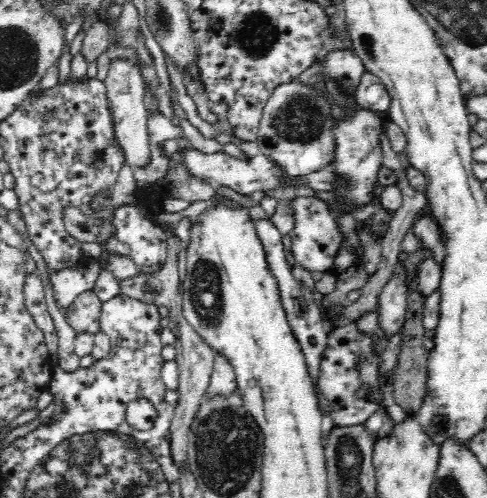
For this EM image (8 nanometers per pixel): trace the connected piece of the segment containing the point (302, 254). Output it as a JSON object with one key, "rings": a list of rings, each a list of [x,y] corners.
{"rings":[[[298,197],[294,199],[294,216],[296,223],[291,232],[291,249],[296,263],[308,272],[332,272],[334,271],[334,259],[338,255],[338,249],[344,243],[344,237],[340,233],[339,220],[335,219],[329,211],[328,205],[312,197]]]}

